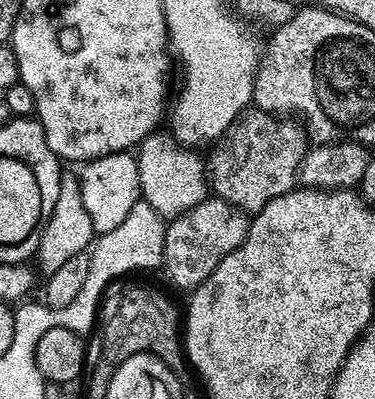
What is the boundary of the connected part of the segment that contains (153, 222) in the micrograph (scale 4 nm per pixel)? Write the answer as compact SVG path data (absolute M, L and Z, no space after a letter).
M137 201L130 209L130 213L126 213L118 229L110 229L110 233L99 236L91 244L88 255L90 269L86 273L82 291L78 293L78 297L74 297L74 301L70 301L70 305L66 305L66 309L53 311L51 322L70 329L82 337L87 336L87 331L97 326L98 308L102 296L109 290L110 285L117 282L115 279L119 275L128 275L131 271L148 271L151 267L159 268L163 264L166 245L165 226L166 219L163 216L145 201Z

